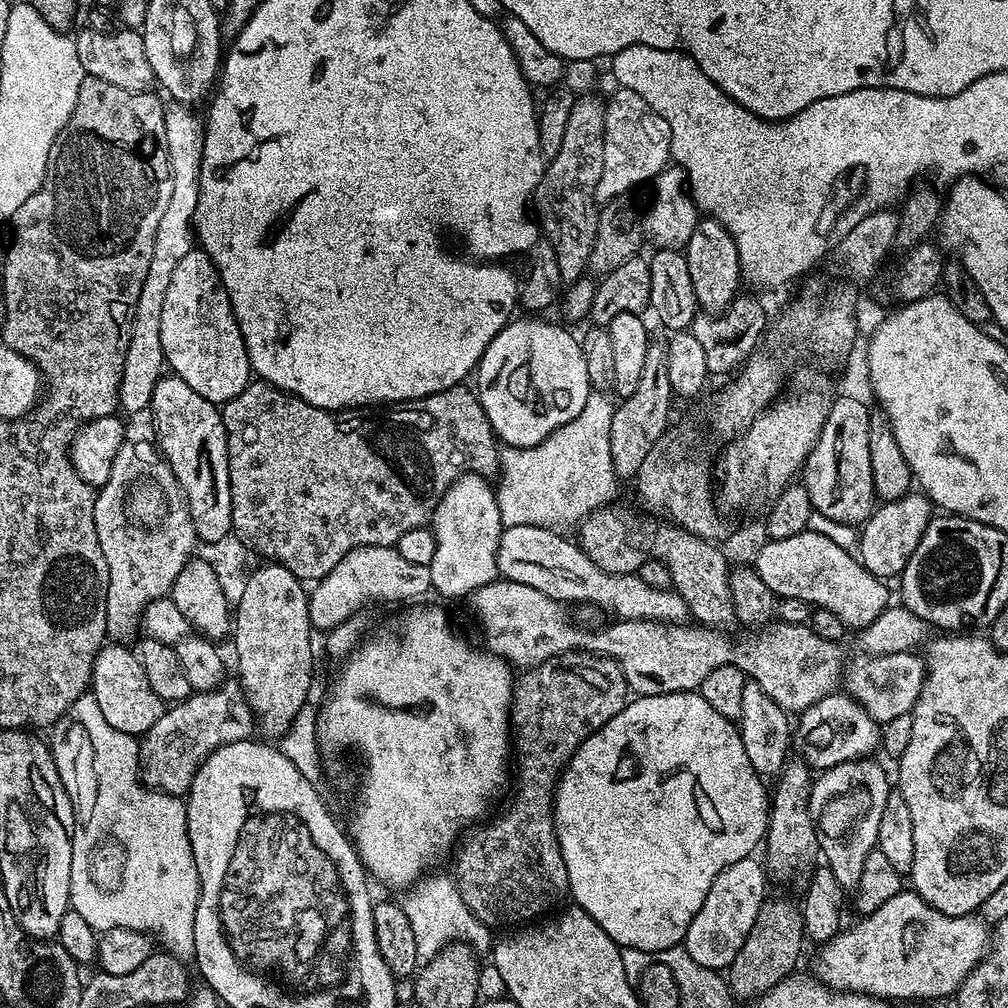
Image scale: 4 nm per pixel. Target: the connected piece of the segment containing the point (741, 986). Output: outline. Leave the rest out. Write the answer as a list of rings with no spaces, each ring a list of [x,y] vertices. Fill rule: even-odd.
[[[784,896],[765,899],[758,910],[758,918],[754,918],[754,926],[750,926],[750,934],[746,934],[746,942],[742,942],[742,950],[738,950],[734,962],[726,969],[726,979],[733,997],[737,1001],[755,1001],[756,997],[766,994],[766,990],[793,975],[797,971],[796,963],[800,960],[804,944],[806,937],[800,904]]]

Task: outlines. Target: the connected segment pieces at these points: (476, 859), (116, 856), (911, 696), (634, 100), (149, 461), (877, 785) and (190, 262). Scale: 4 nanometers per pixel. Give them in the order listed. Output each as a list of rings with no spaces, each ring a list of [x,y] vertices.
[[[581,651],[567,652],[537,664],[535,668],[527,669],[521,676],[524,677],[515,681],[510,709],[514,752],[516,748],[517,792],[513,794],[508,809],[501,816],[493,815],[487,822],[469,827],[459,837],[458,847],[454,852],[456,888],[474,917],[491,930],[508,930],[513,926],[539,921],[557,907],[555,904],[563,896],[569,895],[566,862],[562,862],[562,850],[556,837],[556,786],[560,782],[564,767],[568,765],[581,742],[590,738],[590,734],[594,734],[602,726],[606,726],[606,722],[617,716],[630,699],[626,678],[618,662],[611,656],[597,656]]]
[[[85,694],[70,706],[70,710],[55,724],[51,725],[52,740],[50,747],[54,766],[58,766],[58,774],[62,778],[62,786],[66,786],[66,794],[70,794],[70,802],[74,810],[74,834],[72,835],[72,861],[70,862],[70,908],[82,914],[82,919],[96,929],[97,933],[109,932],[112,928],[125,928],[147,932],[158,941],[159,947],[179,960],[191,961],[196,955],[194,948],[194,914],[200,897],[200,879],[198,866],[194,866],[194,850],[190,846],[188,833],[188,805],[179,795],[169,792],[157,792],[155,788],[145,786],[140,779],[140,741],[135,735],[116,730],[106,722],[105,715],[99,709],[98,702],[91,694]]]
[[[916,652],[864,656],[847,667],[844,675],[845,691],[859,701],[877,723],[883,724],[899,715],[911,712],[916,705],[927,676],[927,664]]]
[[[617,87],[615,91],[612,97],[607,97],[604,105],[606,126],[604,127],[604,151],[602,153],[602,178],[596,187],[596,199],[600,202],[623,197],[628,194],[624,192],[630,191],[631,188],[654,181],[656,176],[669,166],[672,154],[670,126],[666,126],[663,118],[654,110],[650,110],[650,106],[646,106],[645,100],[639,94],[634,94],[634,90]]]
[[[136,440],[133,444],[132,441],[125,442],[118,450],[118,454],[110,466],[110,478],[104,484],[99,485],[96,493],[96,501],[94,502],[94,530],[98,530],[98,546],[102,546],[102,558],[106,558],[106,570],[110,570],[108,597],[106,598],[108,634],[113,641],[128,642],[130,641],[128,639],[135,634],[136,628],[138,632],[138,629],[141,627],[144,607],[155,600],[165,599],[165,597],[171,593],[174,582],[178,578],[178,574],[182,574],[182,566],[186,566],[186,562],[193,559],[195,552],[192,551],[198,547],[194,522],[190,518],[190,510],[188,509],[186,498],[178,486],[178,478],[174,478],[174,470],[164,461],[164,457],[161,456],[160,449],[155,443],[149,442],[149,444],[147,444],[144,440]]]
[[[861,758],[823,769],[815,777],[810,796],[810,814],[826,866],[834,870],[838,886],[854,890],[862,878],[866,858],[876,848],[878,825],[890,791],[888,772],[876,758]]]
[[[193,250],[178,262],[162,306],[162,350],[167,367],[190,390],[212,404],[229,404],[253,379],[252,363],[216,263],[203,250]]]

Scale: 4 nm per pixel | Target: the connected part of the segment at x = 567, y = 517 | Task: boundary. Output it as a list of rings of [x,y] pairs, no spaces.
[[[600,390],[589,391],[586,398],[586,406],[582,410],[582,414],[578,414],[578,418],[574,418],[570,422],[566,422],[566,426],[555,428],[549,436],[542,442],[538,442],[538,446],[530,446],[529,448],[509,448],[507,446],[500,448],[500,466],[498,469],[498,481],[500,486],[495,489],[498,502],[498,510],[501,511],[501,522],[504,528],[510,526],[542,526],[543,528],[555,528],[557,530],[568,530],[571,526],[579,525],[581,520],[585,520],[590,513],[598,511],[600,508],[607,508],[613,503],[612,500],[616,496],[616,483],[618,477],[614,470],[614,458],[610,456],[610,422],[614,418],[614,400],[611,395],[605,394]]]

